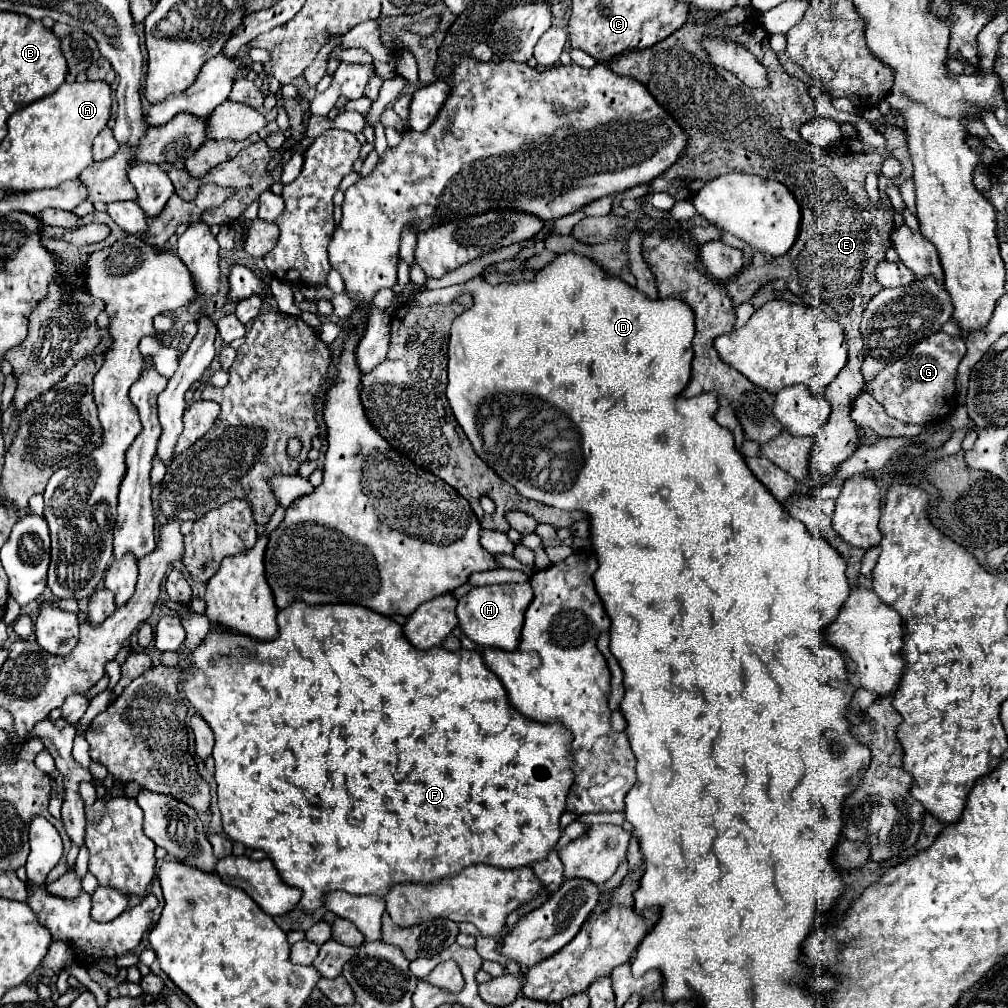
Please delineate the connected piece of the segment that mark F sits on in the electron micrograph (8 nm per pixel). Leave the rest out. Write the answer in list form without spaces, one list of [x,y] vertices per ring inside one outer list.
[[[294,601],[278,611],[278,629],[280,635],[276,639],[256,641],[250,635],[212,625],[202,643],[186,657],[190,671],[182,689],[216,737],[214,779],[218,783],[218,807],[224,833],[232,841],[264,851],[274,861],[282,881],[302,891],[302,899],[296,905],[298,909],[316,911],[324,907],[324,897],[332,891],[386,897],[398,883],[434,885],[474,863],[516,869],[544,859],[548,851],[556,847],[560,839],[560,815],[564,813],[566,795],[574,781],[570,769],[570,733],[560,723],[536,723],[516,711],[508,703],[502,681],[486,667],[478,651],[460,649],[452,653],[444,647],[420,651],[404,637],[402,625],[352,603],[308,605],[304,601]]]

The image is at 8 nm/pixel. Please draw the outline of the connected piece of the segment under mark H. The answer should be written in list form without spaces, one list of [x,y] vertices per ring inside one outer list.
[[[504,583],[474,587],[468,595],[458,601],[456,615],[460,619],[460,629],[468,639],[482,647],[494,647],[504,651],[514,651],[520,647],[520,635],[524,625],[524,611],[532,601],[530,583]]]

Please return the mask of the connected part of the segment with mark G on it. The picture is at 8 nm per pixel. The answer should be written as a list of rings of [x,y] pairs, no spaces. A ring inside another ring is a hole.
[[[938,331],[910,349],[910,355],[894,365],[886,367],[870,385],[874,399],[886,409],[886,413],[904,423],[932,423],[946,417],[956,406],[955,379],[958,363],[966,353],[962,337],[950,337]]]

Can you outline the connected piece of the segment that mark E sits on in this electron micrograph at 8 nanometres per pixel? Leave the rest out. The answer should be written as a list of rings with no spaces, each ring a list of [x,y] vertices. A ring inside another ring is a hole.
[[[690,9],[686,25],[674,35],[648,49],[624,51],[622,55],[614,57],[608,67],[618,75],[632,77],[646,85],[652,97],[688,135],[688,145],[682,157],[650,183],[648,193],[664,191],[676,201],[690,201],[710,179],[730,171],[746,171],[780,181],[798,201],[802,211],[802,229],[792,249],[776,259],[770,259],[758,251],[754,253],[752,263],[744,265],[738,275],[718,283],[726,289],[734,307],[738,307],[750,301],[766,283],[774,279],[790,281],[794,275],[798,277],[796,267],[802,255],[802,285],[800,279],[790,281],[790,285],[794,285],[790,289],[796,289],[794,295],[800,295],[804,301],[810,299],[812,307],[822,309],[828,317],[842,325],[848,339],[850,357],[842,373],[838,373],[838,377],[826,389],[824,397],[832,405],[832,415],[816,435],[816,445],[810,457],[810,477],[818,483],[818,487],[822,487],[826,485],[822,477],[834,473],[834,469],[858,447],[856,423],[852,423],[848,417],[850,401],[854,401],[854,397],[866,389],[866,383],[862,383],[860,375],[864,353],[858,327],[866,303],[882,289],[874,271],[878,263],[886,259],[886,249],[892,247],[890,235],[894,231],[894,211],[886,197],[886,187],[890,183],[900,187],[906,179],[912,179],[912,161],[906,149],[906,133],[898,125],[880,123],[874,125],[874,129],[886,137],[887,147],[876,149],[862,143],[860,139],[844,139],[838,149],[820,149],[810,145],[800,137],[800,127],[816,117],[816,103],[810,97],[808,87],[784,71],[768,45],[770,35],[760,25],[760,21],[754,17],[736,27],[712,29],[706,25],[708,21],[698,19],[698,13],[700,9]],[[714,35],[720,35],[724,41],[746,45],[746,49],[766,67],[768,87],[750,89],[732,71],[714,65],[708,51],[702,47],[702,39],[712,39]],[[886,155],[904,157],[902,177],[894,181],[880,177],[878,161]],[[868,173],[876,173],[882,179],[880,205],[872,205],[866,197],[864,179]]]

